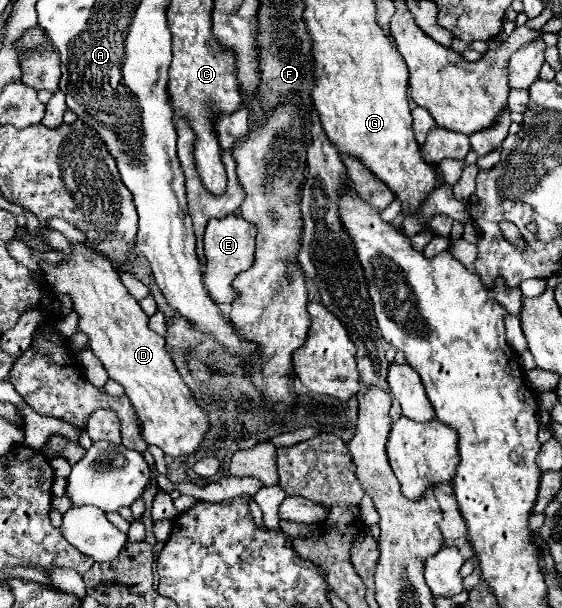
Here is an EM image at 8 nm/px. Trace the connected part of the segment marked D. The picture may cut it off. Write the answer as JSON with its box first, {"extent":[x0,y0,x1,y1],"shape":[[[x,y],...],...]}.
{"extent":[42,244,210,458],"shape":[[[72,244],[72,248],[72,256],[64,256],[64,262],[54,268],[42,262],[50,286],[56,292],[72,296],[74,310],[80,314],[78,330],[88,334],[90,350],[104,364],[108,376],[126,390],[126,396],[142,420],[144,440],[156,444],[172,458],[196,454],[210,430],[208,412],[200,408],[178,374],[172,356],[164,348],[166,340],[148,328],[148,316],[128,294],[126,286],[120,282],[118,270],[108,258],[90,252],[86,244]]]}

